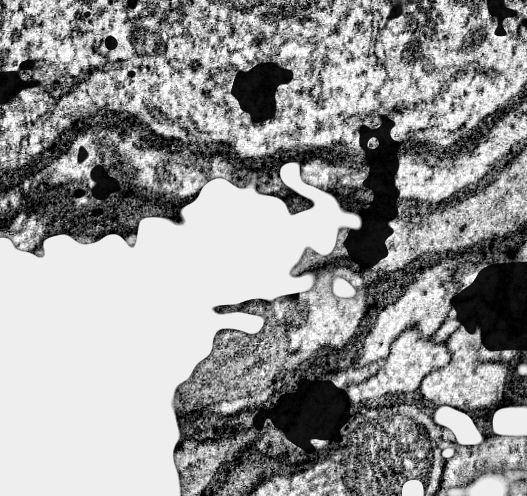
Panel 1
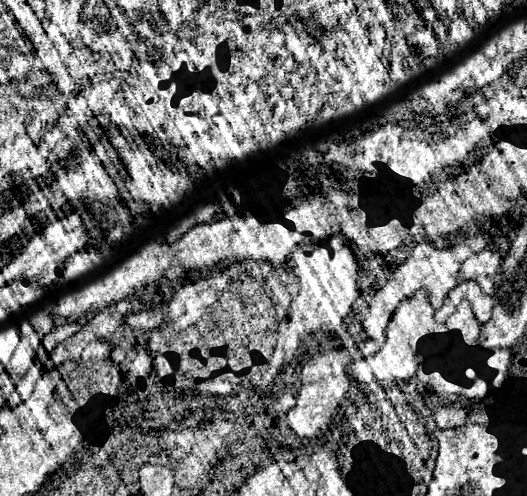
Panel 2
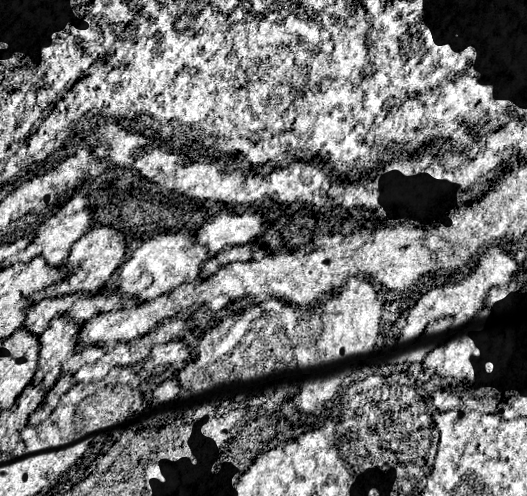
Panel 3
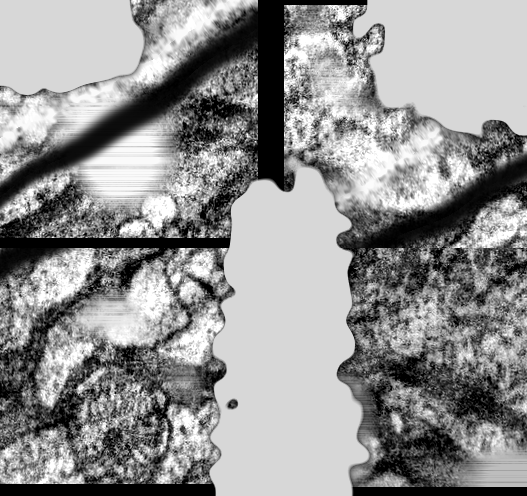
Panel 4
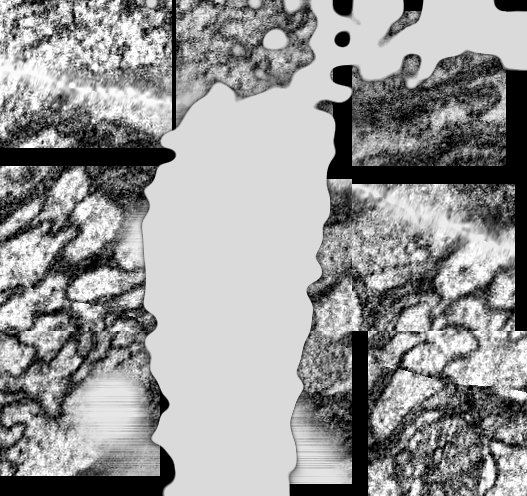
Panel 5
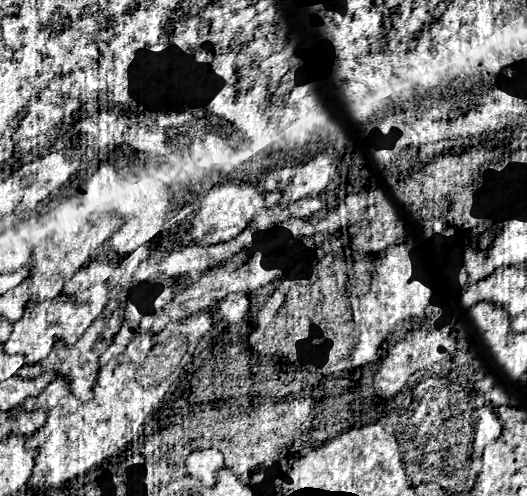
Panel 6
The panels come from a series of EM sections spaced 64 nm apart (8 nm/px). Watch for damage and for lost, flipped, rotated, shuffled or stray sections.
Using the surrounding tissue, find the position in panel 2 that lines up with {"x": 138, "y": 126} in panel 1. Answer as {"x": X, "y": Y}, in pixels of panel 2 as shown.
{"x": 152, "y": 149}

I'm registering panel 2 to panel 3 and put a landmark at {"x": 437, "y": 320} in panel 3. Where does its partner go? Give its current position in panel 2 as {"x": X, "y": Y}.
{"x": 423, "y": 284}

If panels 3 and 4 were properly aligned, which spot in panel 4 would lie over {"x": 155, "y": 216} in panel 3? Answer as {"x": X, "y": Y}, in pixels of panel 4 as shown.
{"x": 436, "y": 479}

